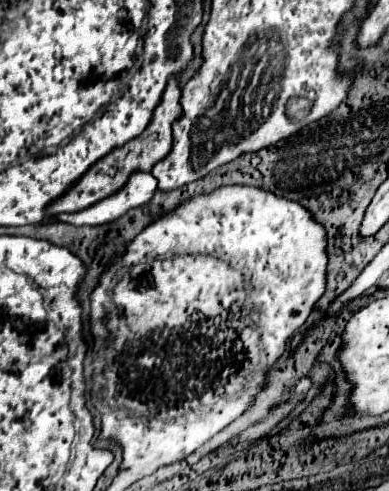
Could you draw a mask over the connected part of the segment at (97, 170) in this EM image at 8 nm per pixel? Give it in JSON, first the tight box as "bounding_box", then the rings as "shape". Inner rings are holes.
{"bounding_box":[48,77,182,213],"shape":[[[176,77],[170,79],[160,105],[154,111],[152,123],[146,127],[146,131],[142,135],[138,135],[134,141],[128,141],[126,145],[114,149],[112,153],[108,153],[106,157],[102,157],[66,195],[62,195],[60,199],[56,199],[52,205],[48,205],[50,213],[76,213],[82,209],[88,209],[90,205],[94,205],[96,201],[102,201],[104,197],[114,195],[118,189],[122,189],[122,185],[126,185],[128,177],[136,171],[152,171],[152,167],[162,161],[170,149],[172,149],[172,125],[174,121],[178,121],[178,117],[182,117],[182,105],[180,105],[180,87]]]}

